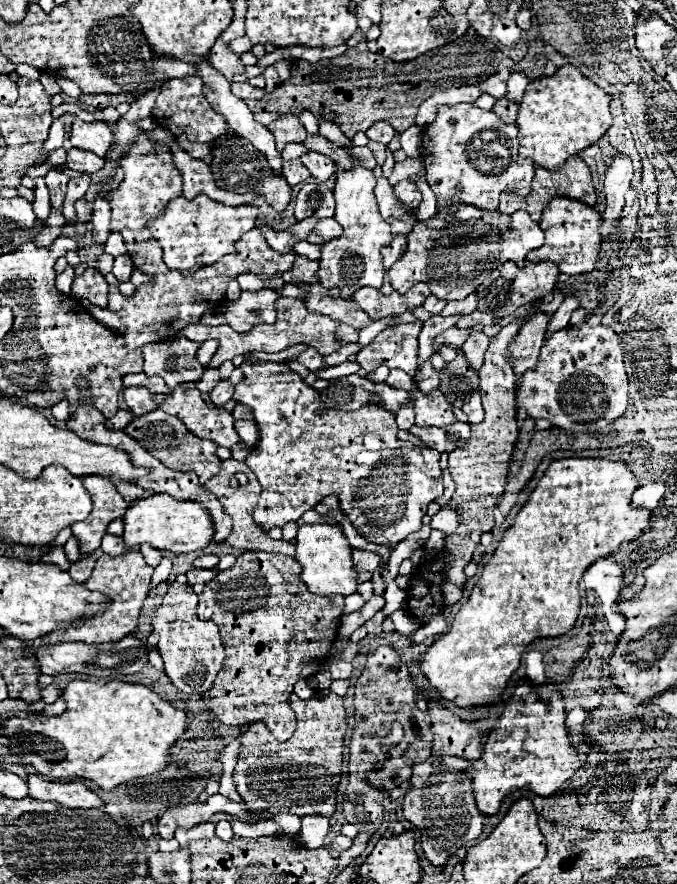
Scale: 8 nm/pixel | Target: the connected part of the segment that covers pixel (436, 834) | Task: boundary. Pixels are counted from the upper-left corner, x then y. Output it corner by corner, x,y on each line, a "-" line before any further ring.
438,757
412,767
410,789
404,797
404,817
414,823
422,833
422,851
432,865
446,865
450,855
470,841
480,837
484,827
484,815
476,809
472,797
472,781
468,777
468,761
460,757

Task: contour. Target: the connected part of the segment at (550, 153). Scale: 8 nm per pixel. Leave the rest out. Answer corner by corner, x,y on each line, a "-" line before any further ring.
564,65
550,77
530,81
518,107
518,141
520,155
532,159
544,169
560,169
570,155
594,145
612,125
608,111
610,95
592,79
584,77
578,67

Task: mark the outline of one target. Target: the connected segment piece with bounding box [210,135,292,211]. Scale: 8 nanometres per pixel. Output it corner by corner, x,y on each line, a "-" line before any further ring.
224,135
214,141
210,171
212,171
214,181
220,189
234,191
234,193
248,193
254,187
258,187
262,191
262,195
266,197
266,201
276,211
284,211
290,203
292,191
290,191
290,185
284,181
284,175
272,173
272,169
268,169
266,157
248,139
244,139
240,135

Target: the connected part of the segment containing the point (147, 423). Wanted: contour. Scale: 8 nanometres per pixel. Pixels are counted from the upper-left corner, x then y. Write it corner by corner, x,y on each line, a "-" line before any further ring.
162,409
150,411
144,417
136,417
126,427
126,433
134,437
150,455
154,455
158,461
162,461
168,469
174,471
194,471
200,477
200,483
204,485
208,479
212,479
216,473
220,473
222,461
216,455
218,445
214,441
200,441
200,437
192,437
188,429
184,429
184,423
178,417
172,417
164,413

